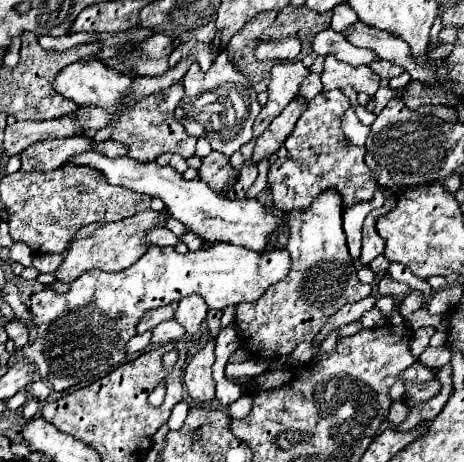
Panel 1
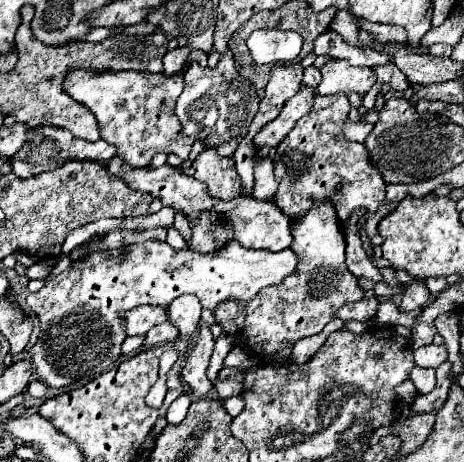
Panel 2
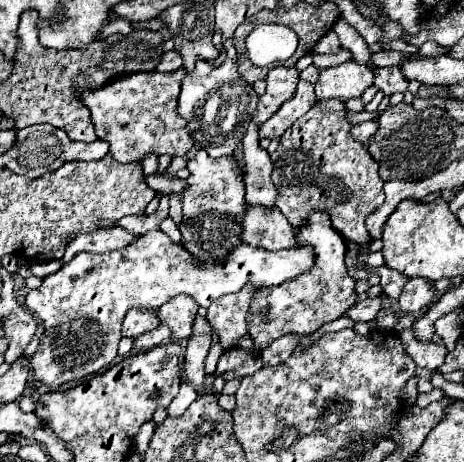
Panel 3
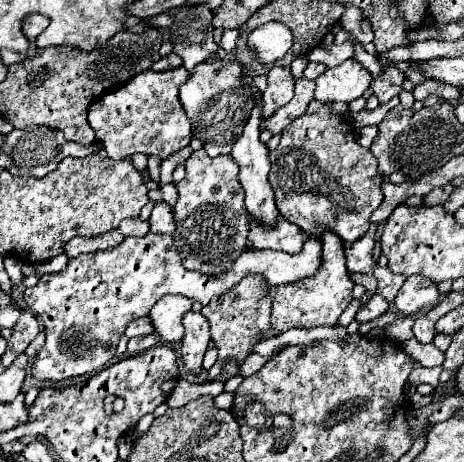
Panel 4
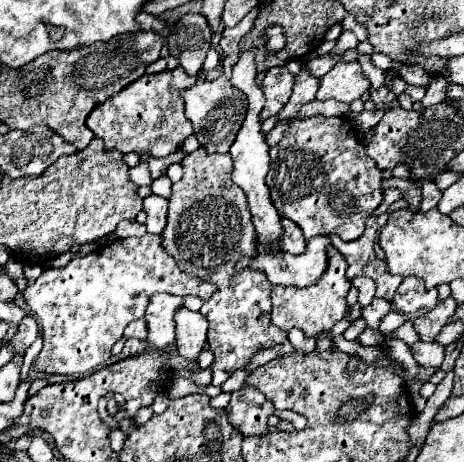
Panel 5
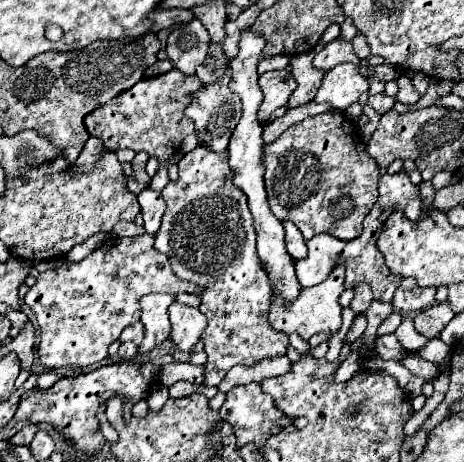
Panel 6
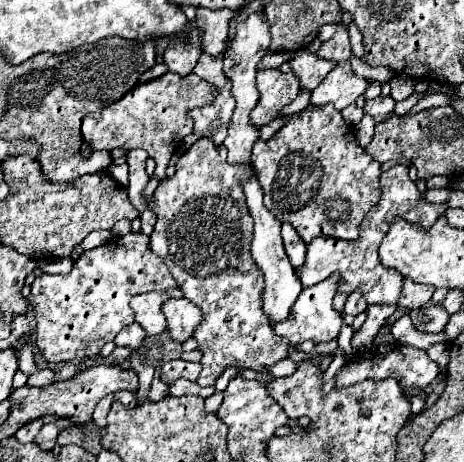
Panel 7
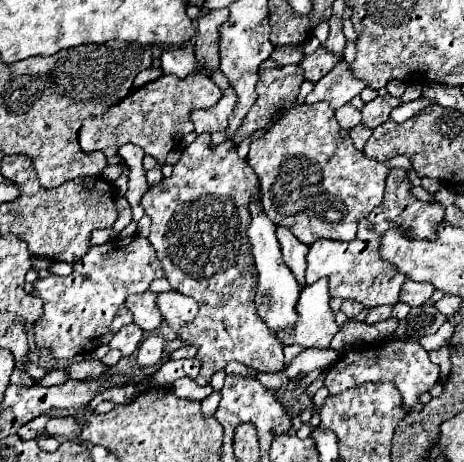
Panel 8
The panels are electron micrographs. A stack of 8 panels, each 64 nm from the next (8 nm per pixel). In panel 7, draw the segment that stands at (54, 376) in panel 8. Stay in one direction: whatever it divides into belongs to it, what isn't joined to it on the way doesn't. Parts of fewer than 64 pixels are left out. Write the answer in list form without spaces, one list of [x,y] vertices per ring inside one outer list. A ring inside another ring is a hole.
[[[36,370],[30,378],[28,378],[28,382],[26,382],[26,386],[48,386],[48,384],[52,384],[54,382],[54,372],[52,370]]]

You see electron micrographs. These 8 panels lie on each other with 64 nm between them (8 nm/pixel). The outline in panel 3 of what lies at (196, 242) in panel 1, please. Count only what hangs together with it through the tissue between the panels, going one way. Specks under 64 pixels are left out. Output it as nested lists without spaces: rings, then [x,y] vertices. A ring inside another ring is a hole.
[[[170,196],[170,218],[174,220],[177,226],[182,224],[182,220],[184,220],[182,215],[182,202],[176,196]]]

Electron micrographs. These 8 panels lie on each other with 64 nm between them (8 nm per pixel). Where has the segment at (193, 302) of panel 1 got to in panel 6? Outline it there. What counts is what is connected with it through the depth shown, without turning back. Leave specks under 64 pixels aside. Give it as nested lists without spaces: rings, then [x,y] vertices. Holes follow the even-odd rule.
[[[148,294],[144,300],[140,300],[142,308],[142,324],[146,330],[146,336],[140,344],[139,354],[146,354],[152,348],[160,346],[170,338],[170,318],[168,318],[168,306],[176,302],[176,296],[170,294]]]

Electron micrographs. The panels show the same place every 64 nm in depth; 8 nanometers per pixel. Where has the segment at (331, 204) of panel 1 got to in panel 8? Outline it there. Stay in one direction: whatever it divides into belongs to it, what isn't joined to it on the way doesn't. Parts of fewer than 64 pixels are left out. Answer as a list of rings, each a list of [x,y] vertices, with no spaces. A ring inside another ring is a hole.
[[[318,280],[316,284],[310,284],[310,286],[304,286],[302,288],[302,294],[298,298],[298,304],[296,304],[296,314],[298,314],[298,320],[294,322],[292,328],[288,328],[282,336],[278,332],[278,338],[284,342],[284,344],[302,344],[302,346],[308,346],[308,348],[328,348],[330,340],[334,338],[334,334],[338,332],[338,324],[334,320],[334,312],[330,308],[330,290],[328,290],[328,280]]]

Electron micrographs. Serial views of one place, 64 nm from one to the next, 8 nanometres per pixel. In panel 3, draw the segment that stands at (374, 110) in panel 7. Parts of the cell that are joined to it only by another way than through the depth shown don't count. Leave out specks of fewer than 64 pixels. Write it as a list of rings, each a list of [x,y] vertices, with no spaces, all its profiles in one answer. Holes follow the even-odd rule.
[[[388,66],[388,68],[374,68],[376,82],[374,86],[382,90],[386,96],[396,94],[396,92],[406,92],[408,90],[408,80],[400,72],[400,66]]]

